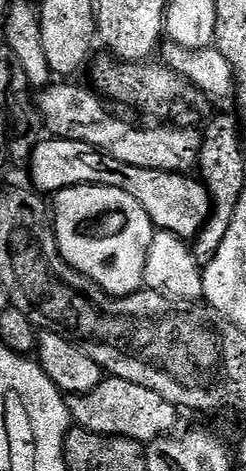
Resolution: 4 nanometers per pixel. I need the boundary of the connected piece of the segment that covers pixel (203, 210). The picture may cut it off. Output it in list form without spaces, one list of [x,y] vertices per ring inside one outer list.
[[[42,138],[34,147],[28,161],[30,180],[33,191],[38,194],[57,194],[65,188],[75,188],[77,184],[99,184],[116,190],[124,190],[140,202],[144,214],[154,224],[155,229],[171,232],[190,242],[206,225],[212,211],[210,195],[201,179],[191,178],[181,172],[157,172],[144,170],[140,166],[128,166],[124,162],[116,162],[116,158],[105,156],[97,148],[75,140]]]

